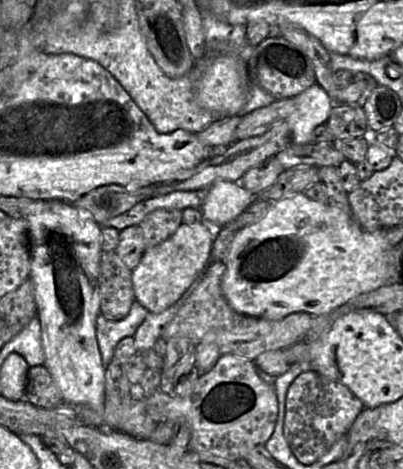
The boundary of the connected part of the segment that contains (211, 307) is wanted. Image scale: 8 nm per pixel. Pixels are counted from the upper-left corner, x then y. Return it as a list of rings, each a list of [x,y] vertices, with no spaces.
[[[213,261],[204,270],[197,288],[175,314],[161,339],[188,338],[198,342],[207,334],[215,336],[221,354],[230,354],[255,360],[260,354],[285,349],[300,341],[312,325],[312,315],[293,313],[280,320],[267,320],[236,312],[225,299],[221,280],[225,273],[224,261]]]

